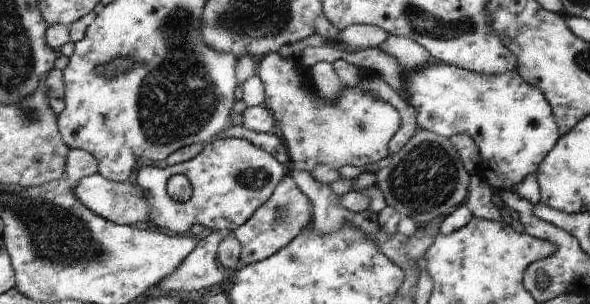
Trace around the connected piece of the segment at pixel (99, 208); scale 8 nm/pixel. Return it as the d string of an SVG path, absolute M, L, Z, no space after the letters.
M94 173L79 180L73 186L73 193L88 210L117 225L132 226L132 224L149 220L151 211L149 203L145 201L145 196L140 187L129 181L119 183L104 178L100 173Z

